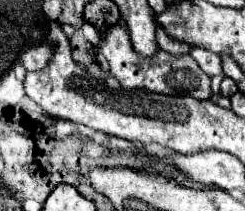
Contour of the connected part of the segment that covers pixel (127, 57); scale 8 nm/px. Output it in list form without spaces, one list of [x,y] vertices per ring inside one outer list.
[[[122,21],[110,27],[102,35],[102,43],[94,47],[92,53],[106,57],[110,65],[110,73],[122,83],[124,89],[140,87],[140,89],[162,93],[162,95],[190,95],[198,101],[208,101],[212,97],[210,75],[206,75],[190,55],[174,57],[160,49],[158,55],[154,55],[154,59],[138,59],[138,55],[130,51],[130,39],[126,39],[126,27],[122,27]]]

